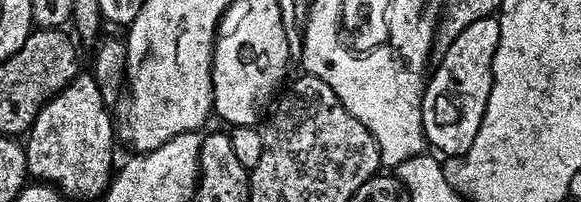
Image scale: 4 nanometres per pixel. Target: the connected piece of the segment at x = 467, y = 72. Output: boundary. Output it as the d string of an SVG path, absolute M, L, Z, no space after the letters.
M483 16L470 22L470 26L466 26L466 30L462 30L462 34L458 34L458 38L454 38L450 50L446 50L446 58L442 58L442 62L435 65L427 77L424 85L424 99L420 102L424 140L432 143L437 149L432 148L437 153L442 152L440 154L445 157L464 156L466 150L470 150L470 146L474 146L474 138L478 138L478 126L482 126L482 118L486 114L486 102L490 98L492 63L498 46L499 33L500 22L496 16Z

